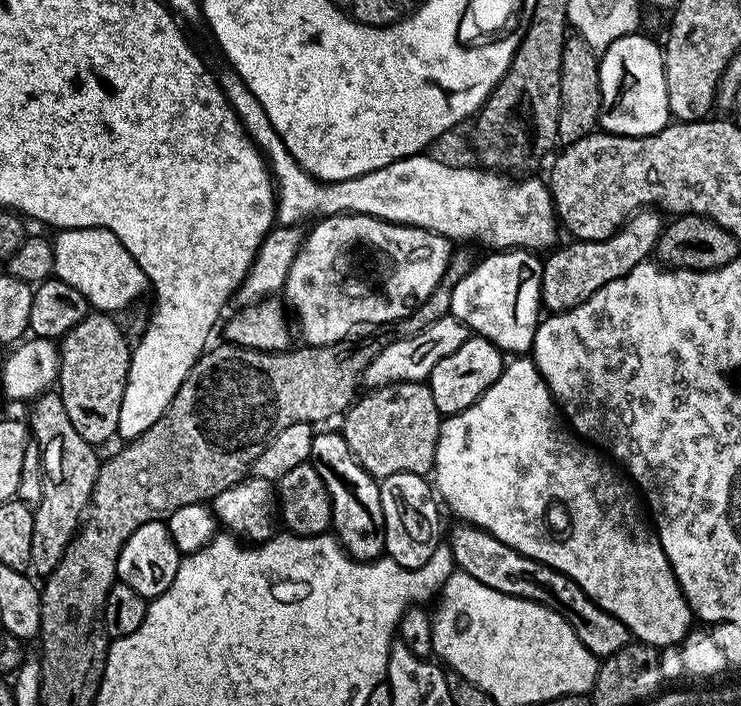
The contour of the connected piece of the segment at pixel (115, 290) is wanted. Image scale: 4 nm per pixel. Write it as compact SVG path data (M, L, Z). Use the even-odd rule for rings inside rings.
M66 228L55 233L54 250L55 279L74 286L82 298L86 298L95 311L117 314L127 304L138 299L150 285L142 266L134 262L130 250L118 242L118 238L105 228Z

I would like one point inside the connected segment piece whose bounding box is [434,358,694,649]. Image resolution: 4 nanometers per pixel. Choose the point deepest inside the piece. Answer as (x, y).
(509, 464)

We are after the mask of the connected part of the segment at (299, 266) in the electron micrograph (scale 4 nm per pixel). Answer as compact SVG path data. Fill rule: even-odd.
M325 216L307 229L304 244L296 252L294 266L290 266L282 296L294 316L296 311L300 319L300 332L304 335L305 345L338 344L347 341L352 328L359 324L391 325L410 315L417 303L427 300L428 295L440 284L452 261L453 251L453 241L425 228L391 224L373 216Z

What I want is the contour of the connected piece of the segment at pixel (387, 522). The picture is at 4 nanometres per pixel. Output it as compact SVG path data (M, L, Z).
M403 472L402 474L390 474L385 480L379 481L379 485L382 514L384 515L384 551L387 559L398 562L398 566L403 568L422 566L422 562L426 562L426 558L430 558L430 554L434 554L436 545L442 540L442 532L440 536L440 512L436 509L438 500L429 481L418 474Z

